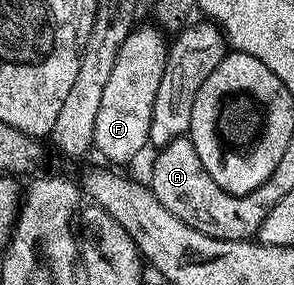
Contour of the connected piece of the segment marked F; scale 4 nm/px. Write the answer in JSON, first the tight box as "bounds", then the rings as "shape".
{"bounds":[93,25,168,162],"shape":[[[135,25],[128,40],[120,44],[120,53],[108,75],[108,84],[104,84],[100,112],[96,112],[93,149],[99,150],[110,162],[126,162],[136,157],[142,149],[147,149],[150,141],[152,108],[156,92],[160,92],[160,76],[164,76],[168,49],[167,35],[154,26]]]}

